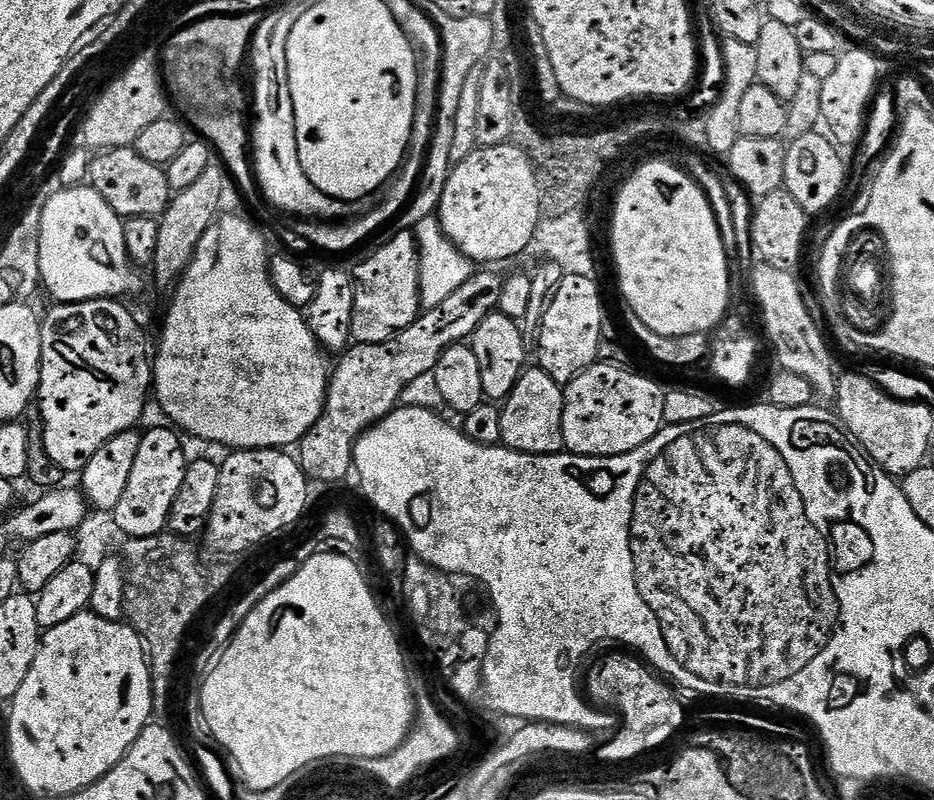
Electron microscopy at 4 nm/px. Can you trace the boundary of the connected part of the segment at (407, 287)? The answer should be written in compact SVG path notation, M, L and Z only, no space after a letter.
M397 231L397 236L392 236L373 256L368 256L354 271L354 283L356 285L356 293L354 294L354 314L352 315L352 340L357 344L377 344L378 342L386 342L390 338L394 338L394 334L398 334L402 330L406 330L406 326L410 326L420 315L422 309L420 306L420 252L416 248L416 237L411 231Z

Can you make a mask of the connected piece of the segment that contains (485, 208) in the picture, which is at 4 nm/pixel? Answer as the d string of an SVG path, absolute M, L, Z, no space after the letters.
M499 144L498 146L490 146L489 148L477 146L473 152L466 154L466 158L462 158L462 162L452 165L452 172L448 175L448 181L442 190L438 215L444 233L450 238L450 242L454 242L454 246L458 246L458 250L462 250L462 254L466 254L468 260L480 266L496 266L499 260L512 260L519 252L524 252L531 246L532 239L536 236L536 227L539 226L540 228L542 224L542 193L536 179L536 169L532 167L528 155L516 144Z

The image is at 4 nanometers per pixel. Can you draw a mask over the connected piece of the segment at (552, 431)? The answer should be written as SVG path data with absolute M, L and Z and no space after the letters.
M539 366L525 367L514 390L503 401L502 438L500 444L510 450L518 450L535 456L549 456L565 451L562 438L562 410L564 409L564 388L557 380L550 378Z

